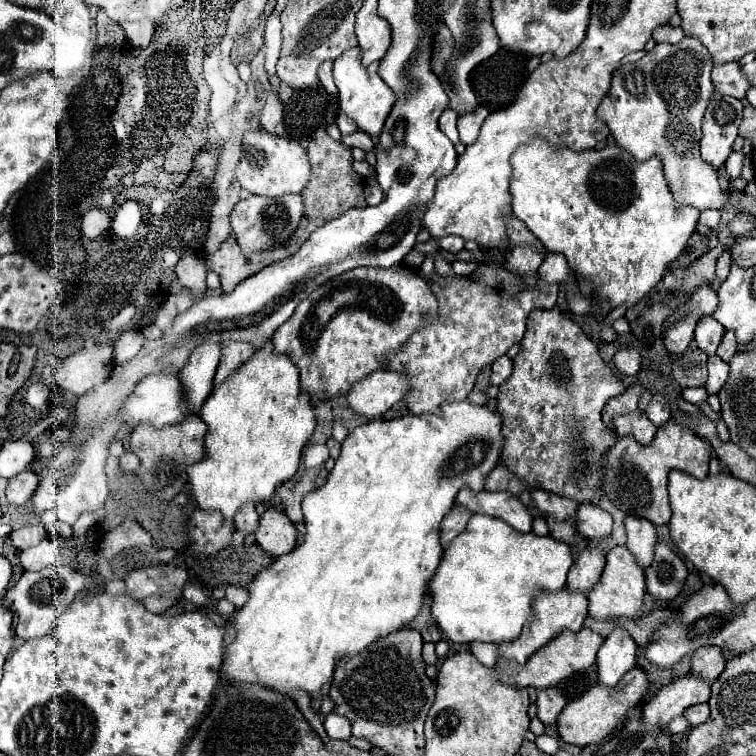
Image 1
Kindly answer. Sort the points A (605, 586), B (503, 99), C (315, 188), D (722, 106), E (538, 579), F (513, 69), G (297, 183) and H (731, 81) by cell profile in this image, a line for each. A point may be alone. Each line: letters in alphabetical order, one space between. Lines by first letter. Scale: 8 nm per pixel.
A
B F
C
D
E
G
H

